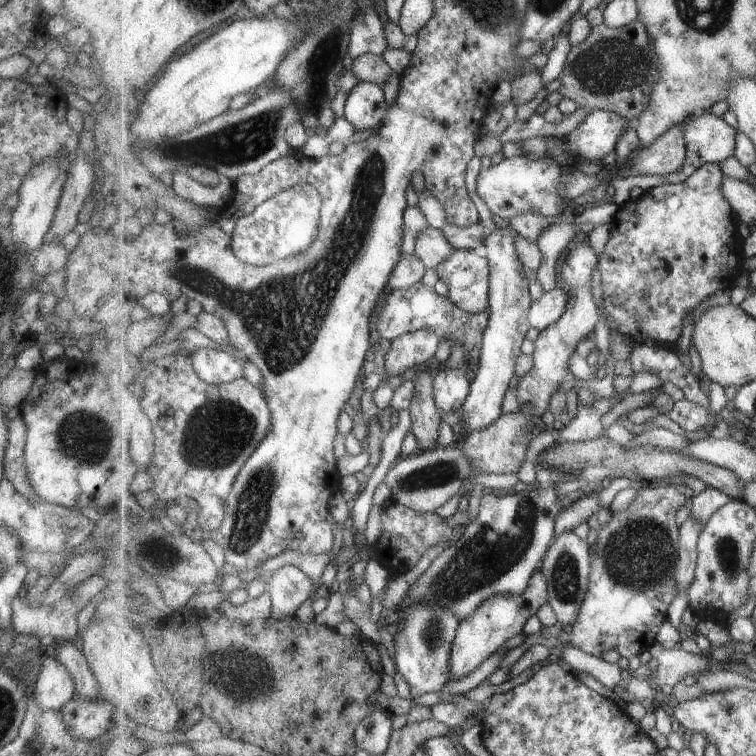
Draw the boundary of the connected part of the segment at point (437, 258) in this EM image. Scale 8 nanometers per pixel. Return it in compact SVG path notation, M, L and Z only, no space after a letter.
M428 226L418 234L416 252L429 269L440 268L440 264L444 264L456 252L456 246L450 242L444 230Z

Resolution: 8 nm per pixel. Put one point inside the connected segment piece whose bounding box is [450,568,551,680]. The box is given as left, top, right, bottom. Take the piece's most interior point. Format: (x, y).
(503, 616)

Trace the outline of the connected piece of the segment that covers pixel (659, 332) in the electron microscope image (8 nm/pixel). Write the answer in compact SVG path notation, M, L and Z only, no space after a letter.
M709 163L698 169L694 176L684 180L684 182L664 184L647 191L639 191L630 201L619 207L615 218L611 219L613 223L612 236L605 243L605 251L602 253L599 264L604 298L604 320L610 322L611 332L618 334L618 336L632 336L632 340L636 342L636 345L654 342L654 344L666 345L669 348L676 347L684 332L686 316L696 310L703 300L712 296L715 292L735 287L738 278L740 278L740 264L742 264L742 250L740 248L742 248L742 244L740 244L736 222L732 218L734 216L734 207L730 204L730 200L726 198L726 194L724 194L726 177L718 164Z

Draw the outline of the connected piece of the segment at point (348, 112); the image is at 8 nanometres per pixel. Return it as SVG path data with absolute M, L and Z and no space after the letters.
M360 81L346 98L344 116L358 130L376 128L380 122L385 122L389 114L384 86Z

